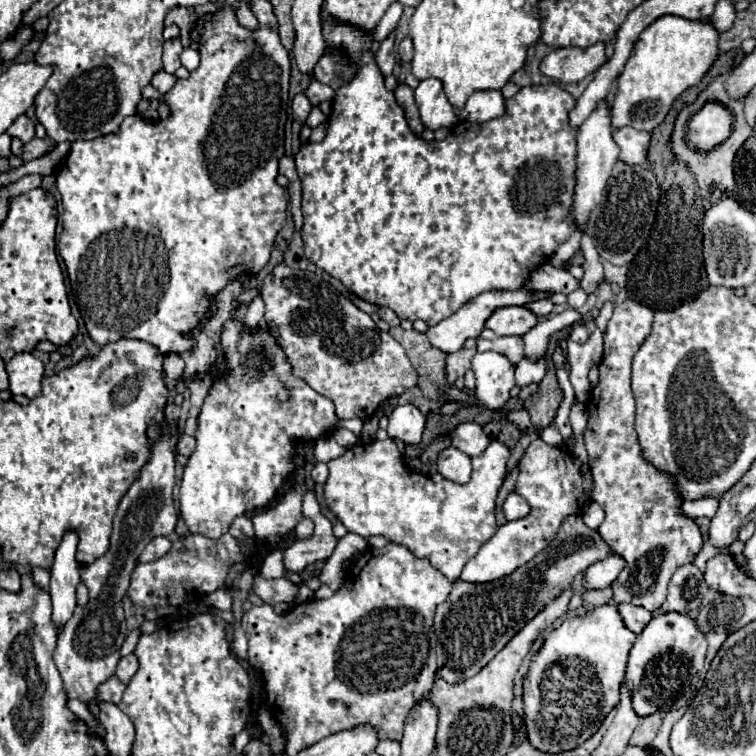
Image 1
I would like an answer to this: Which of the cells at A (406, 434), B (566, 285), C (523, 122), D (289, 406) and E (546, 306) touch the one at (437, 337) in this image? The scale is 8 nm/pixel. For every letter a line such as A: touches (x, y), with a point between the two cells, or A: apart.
A: apart
B: touches (537, 290)
C: touches (472, 299)
D: apart
E: touches (535, 299)

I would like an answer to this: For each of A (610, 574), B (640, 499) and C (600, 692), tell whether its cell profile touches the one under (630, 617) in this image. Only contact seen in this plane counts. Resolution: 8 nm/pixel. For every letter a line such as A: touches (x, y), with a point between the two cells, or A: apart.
A: apart
B: touches (637, 605)
C: touches (623, 621)

